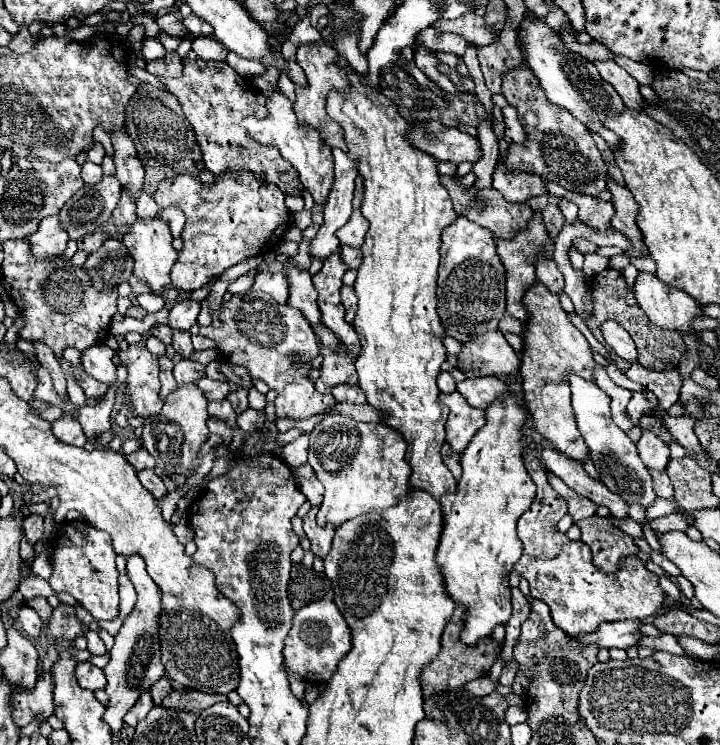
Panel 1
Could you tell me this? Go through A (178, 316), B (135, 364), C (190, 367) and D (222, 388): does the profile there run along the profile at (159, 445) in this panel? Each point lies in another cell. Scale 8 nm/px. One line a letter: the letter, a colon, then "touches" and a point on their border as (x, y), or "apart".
A: apart
B: touches (157, 411)
C: touches (186, 383)
D: touches (202, 391)

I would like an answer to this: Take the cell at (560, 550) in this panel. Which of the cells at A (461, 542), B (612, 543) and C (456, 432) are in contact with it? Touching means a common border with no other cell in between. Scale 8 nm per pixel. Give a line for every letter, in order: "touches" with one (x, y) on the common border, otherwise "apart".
A: touches (526, 510)
B: touches (598, 567)
C: apart

